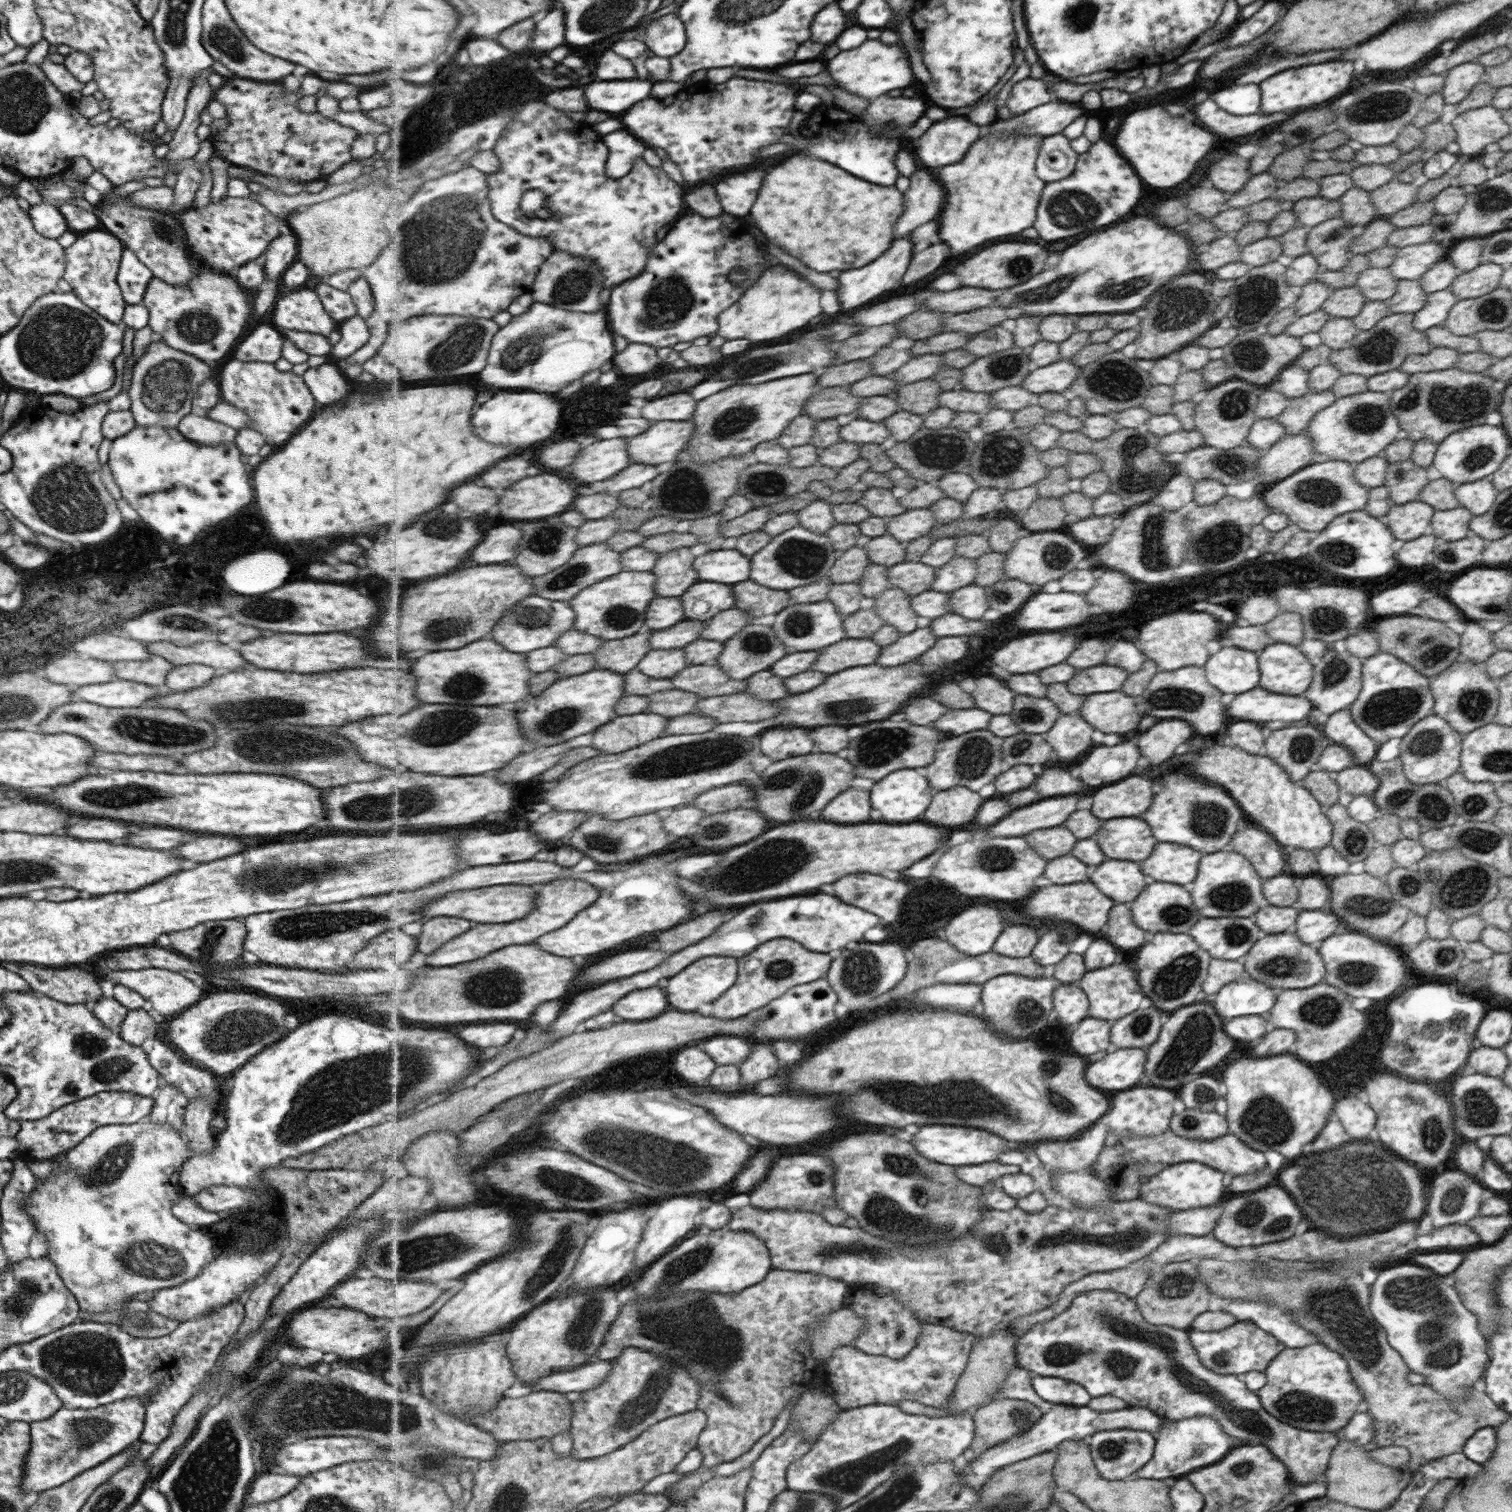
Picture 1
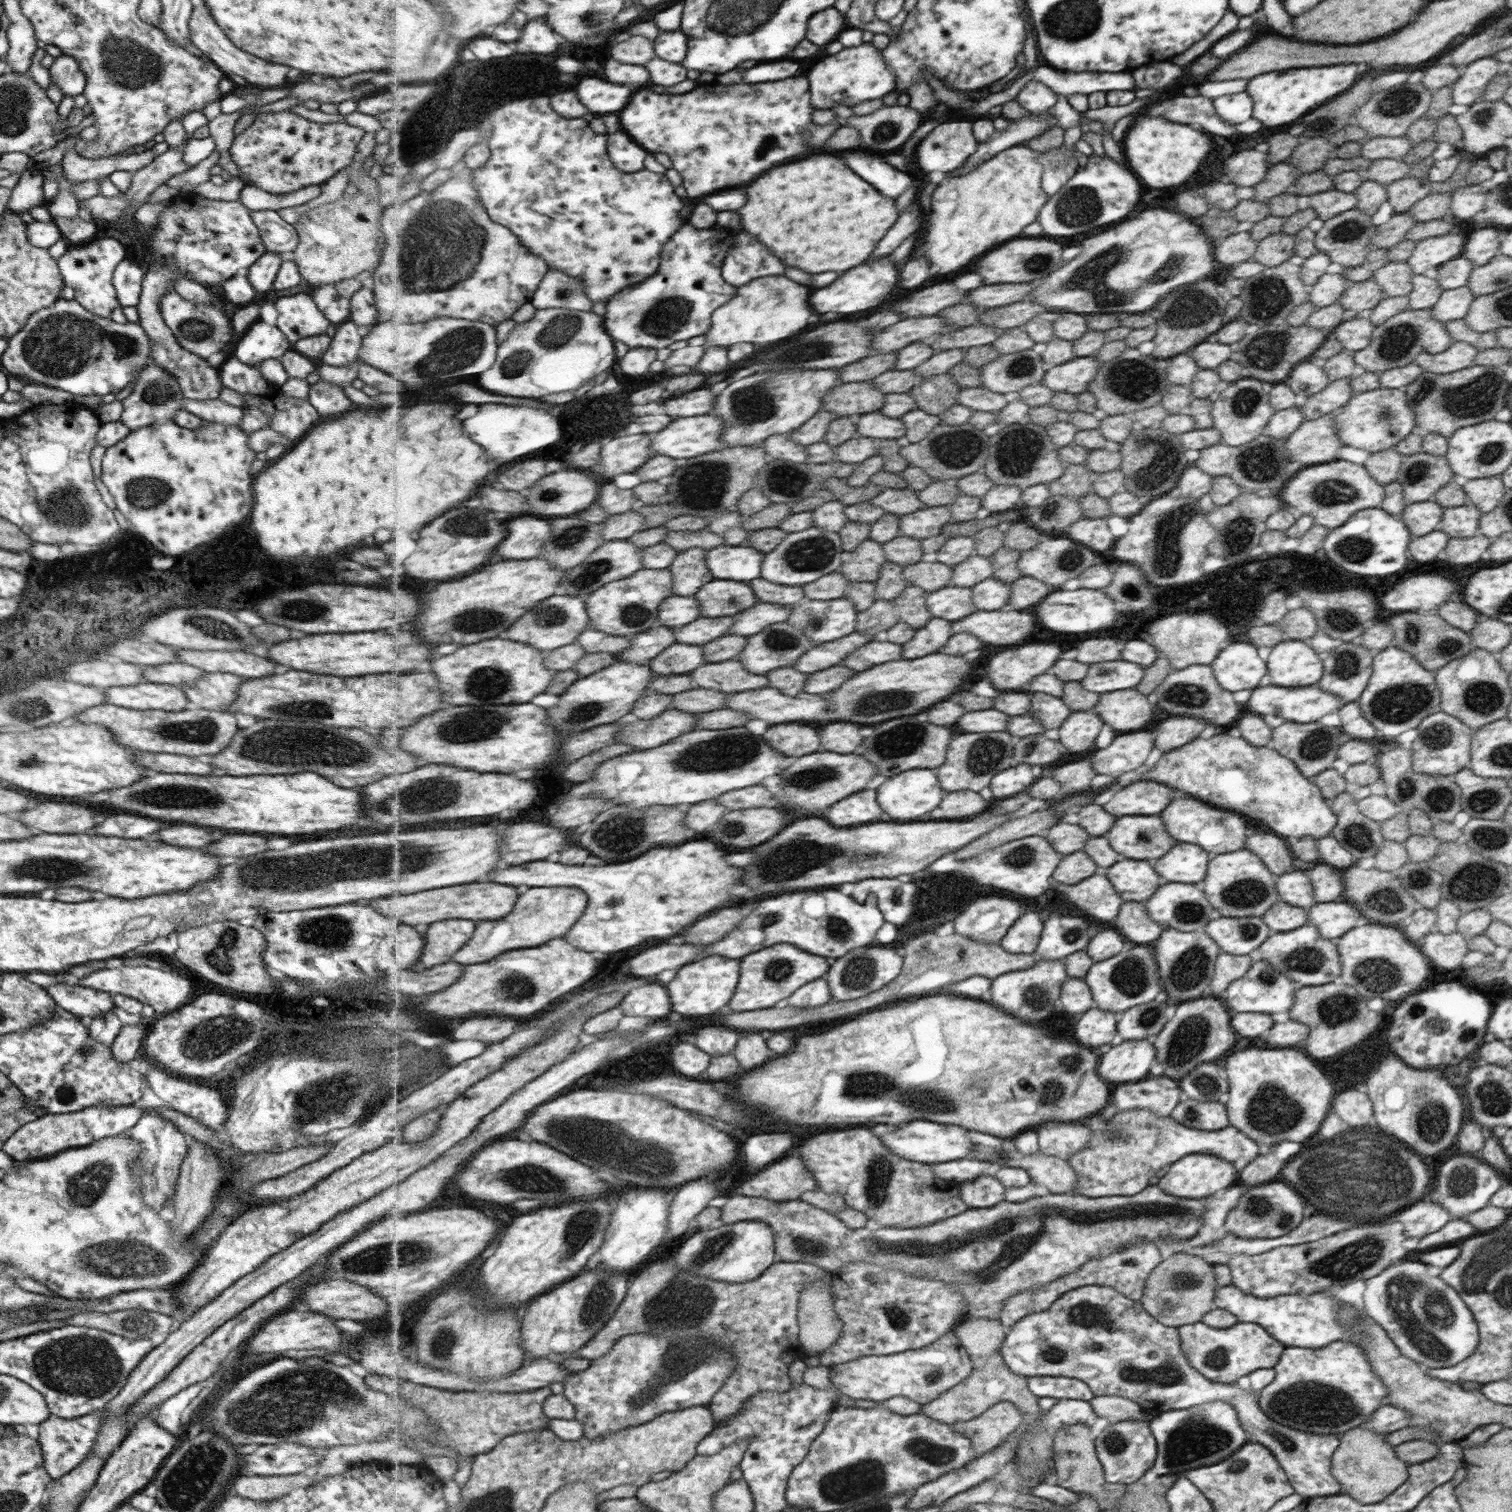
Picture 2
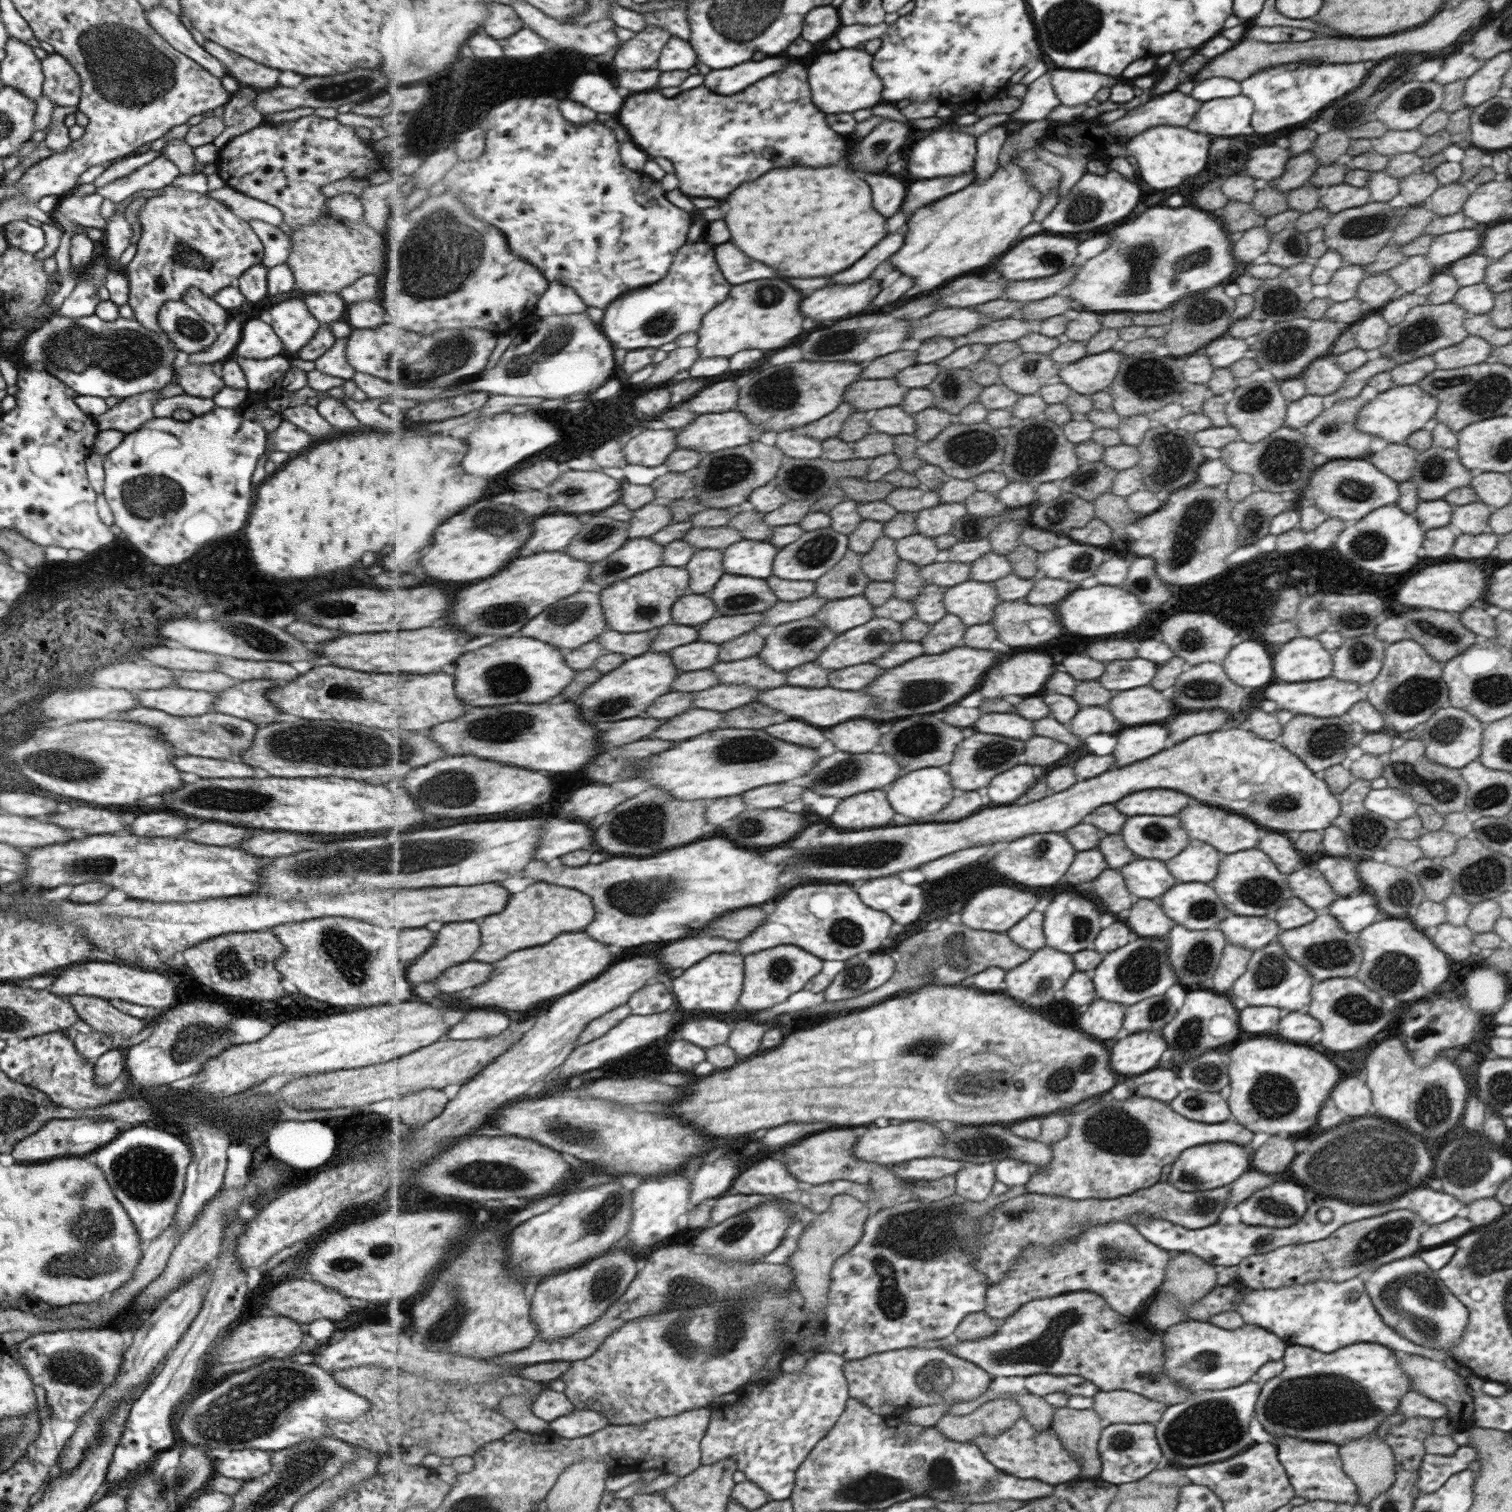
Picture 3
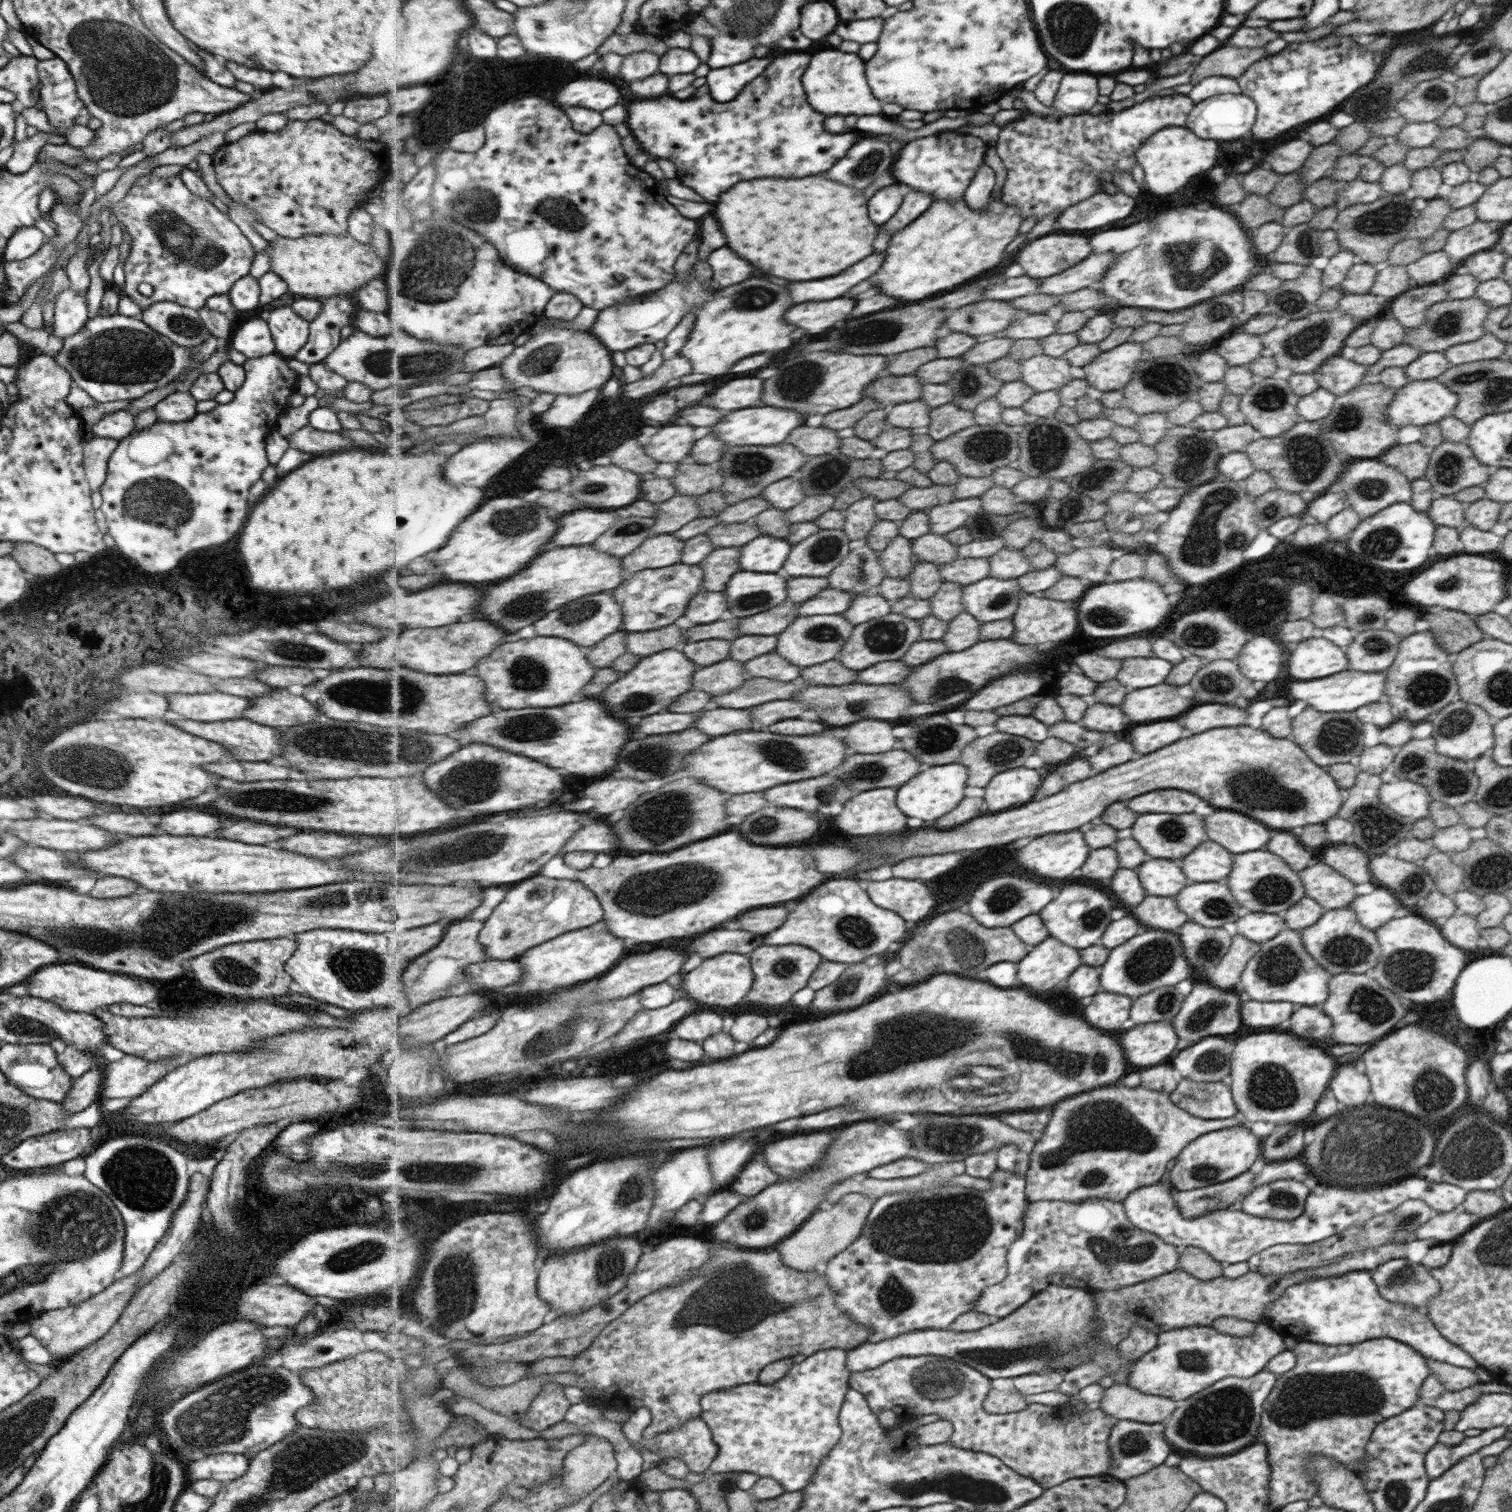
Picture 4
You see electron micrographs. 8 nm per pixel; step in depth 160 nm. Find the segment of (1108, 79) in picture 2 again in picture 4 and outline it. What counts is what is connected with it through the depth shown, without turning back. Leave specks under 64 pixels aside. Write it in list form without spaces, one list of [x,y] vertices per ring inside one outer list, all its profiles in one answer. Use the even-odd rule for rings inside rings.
[[[1065,74],[1055,94],[1055,110],[1063,114],[1081,114],[1095,104],[1097,86],[1095,78],[1087,74]]]

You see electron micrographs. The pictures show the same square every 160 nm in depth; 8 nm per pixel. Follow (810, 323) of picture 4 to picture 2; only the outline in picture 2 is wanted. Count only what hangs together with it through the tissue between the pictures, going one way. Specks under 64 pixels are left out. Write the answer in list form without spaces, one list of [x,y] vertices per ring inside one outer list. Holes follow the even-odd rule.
[[[883,256],[883,260],[877,260],[873,264],[863,264],[857,266],[855,270],[843,274],[841,278],[837,278],[831,286],[821,288],[813,294],[811,304],[817,312],[825,314],[825,312],[839,312],[839,314],[853,314],[853,312],[863,312],[869,308],[879,306],[895,288],[895,284],[899,282],[899,272],[891,260],[891,256]]]

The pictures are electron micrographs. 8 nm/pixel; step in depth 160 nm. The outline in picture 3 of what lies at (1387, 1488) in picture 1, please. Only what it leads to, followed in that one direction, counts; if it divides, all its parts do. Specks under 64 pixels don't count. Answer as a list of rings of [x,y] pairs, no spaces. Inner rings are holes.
[[[1376,1430],[1366,1434],[1357,1441],[1351,1441],[1337,1448],[1337,1454],[1341,1460],[1342,1472],[1355,1484],[1357,1502],[1367,1506],[1368,1502],[1376,1496],[1385,1492],[1394,1481],[1393,1453],[1383,1440],[1377,1438]]]

